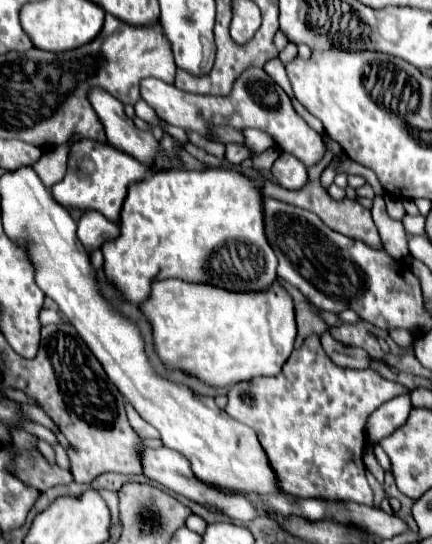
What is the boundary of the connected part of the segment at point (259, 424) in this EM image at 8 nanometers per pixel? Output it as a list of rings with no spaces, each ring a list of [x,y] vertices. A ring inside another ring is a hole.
[[[312,335],[304,345],[288,357],[280,375],[274,377],[256,377],[250,381],[236,383],[228,393],[226,413],[240,423],[252,427],[258,435],[260,445],[264,447],[270,467],[276,473],[278,489],[294,497],[322,497],[322,499],[340,499],[354,501],[362,505],[372,505],[372,489],[366,481],[366,469],[362,463],[362,451],[366,447],[364,423],[382,403],[394,399],[396,395],[410,393],[398,383],[382,379],[372,369],[342,369],[336,367],[320,345],[320,337]]]

